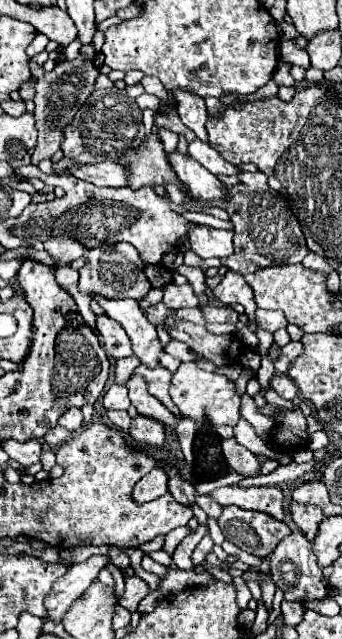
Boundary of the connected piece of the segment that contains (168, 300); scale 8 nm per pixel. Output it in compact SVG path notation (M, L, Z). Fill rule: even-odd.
M170 283L164 287L164 305L168 309L182 309L182 307L198 307L200 301L192 291L192 285L176 285Z

